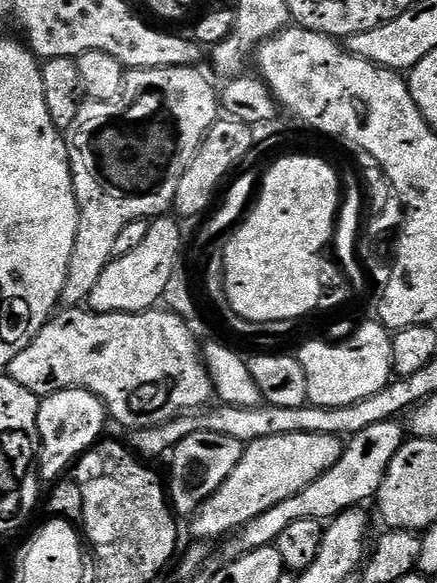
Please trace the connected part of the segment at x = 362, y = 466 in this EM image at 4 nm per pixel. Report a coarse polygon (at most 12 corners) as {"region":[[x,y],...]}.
{"region":[[399,419],[350,436],[341,457],[222,544],[239,559],[292,521],[374,500],[405,442]]}

